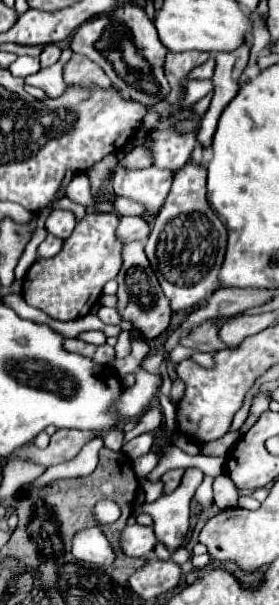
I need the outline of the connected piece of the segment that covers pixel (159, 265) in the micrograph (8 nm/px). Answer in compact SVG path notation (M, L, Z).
M188 161L176 175L172 191L154 219L154 229L146 243L146 255L170 301L172 311L192 309L220 287L220 267L226 255L228 229L206 201L206 167Z

